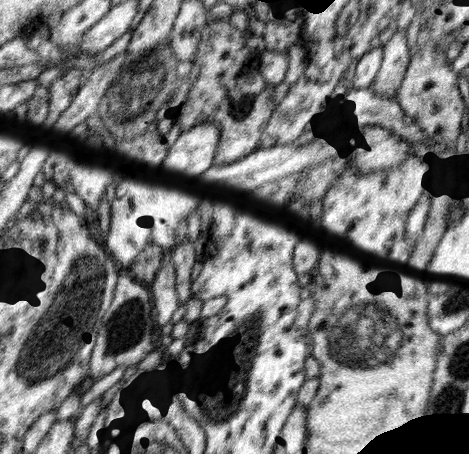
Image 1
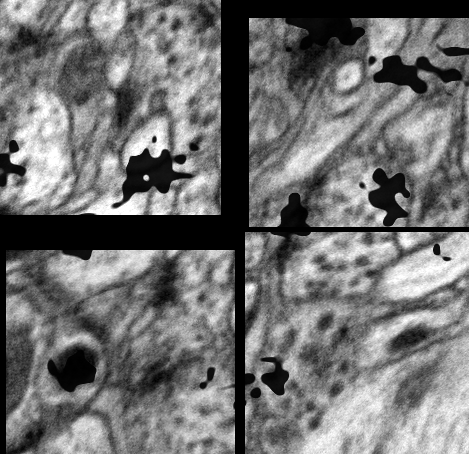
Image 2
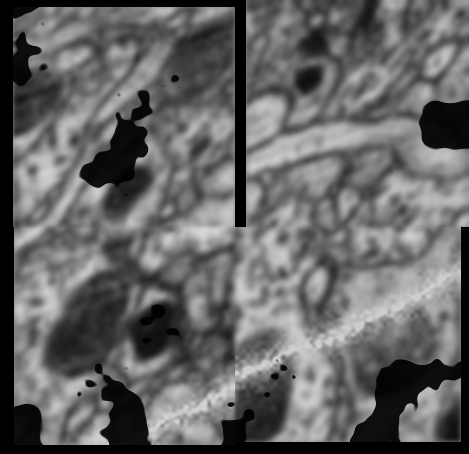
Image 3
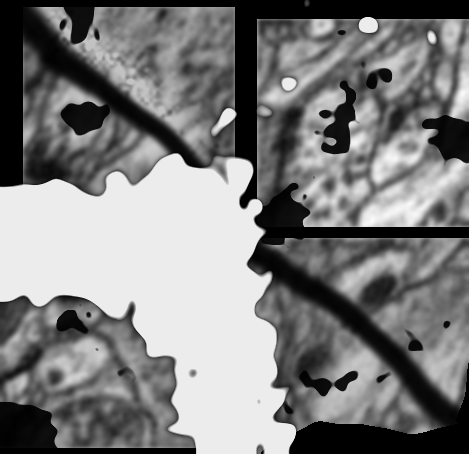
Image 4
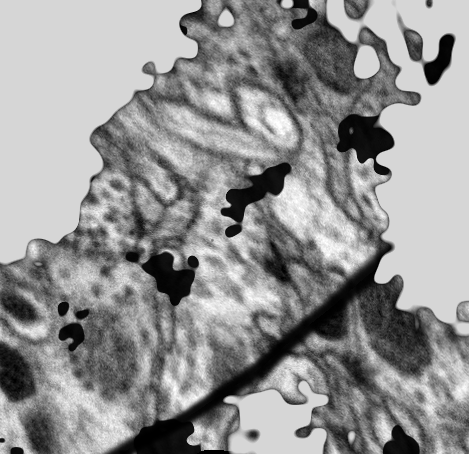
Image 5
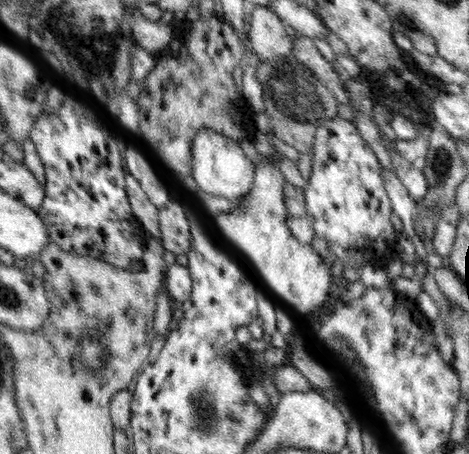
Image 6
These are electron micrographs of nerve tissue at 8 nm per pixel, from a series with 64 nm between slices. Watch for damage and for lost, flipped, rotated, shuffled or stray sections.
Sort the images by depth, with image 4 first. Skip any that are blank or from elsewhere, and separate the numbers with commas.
4, 2, 6, 5, 1, 3

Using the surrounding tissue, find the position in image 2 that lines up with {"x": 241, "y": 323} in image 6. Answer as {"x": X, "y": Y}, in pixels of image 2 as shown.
{"x": 163, "y": 341}

